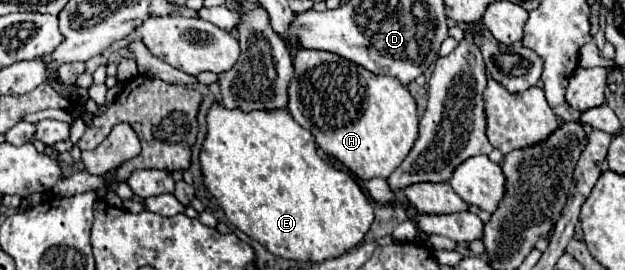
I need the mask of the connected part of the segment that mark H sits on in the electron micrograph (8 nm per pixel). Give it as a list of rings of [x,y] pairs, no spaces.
[[[298,50],[292,62],[294,78],[288,82],[288,112],[294,116],[294,120],[314,134],[316,144],[328,156],[334,156],[336,160],[346,164],[350,172],[360,180],[366,182],[376,176],[388,178],[402,164],[402,160],[418,138],[416,100],[408,92],[408,88],[404,88],[392,76],[372,74],[366,68],[332,52]]]

